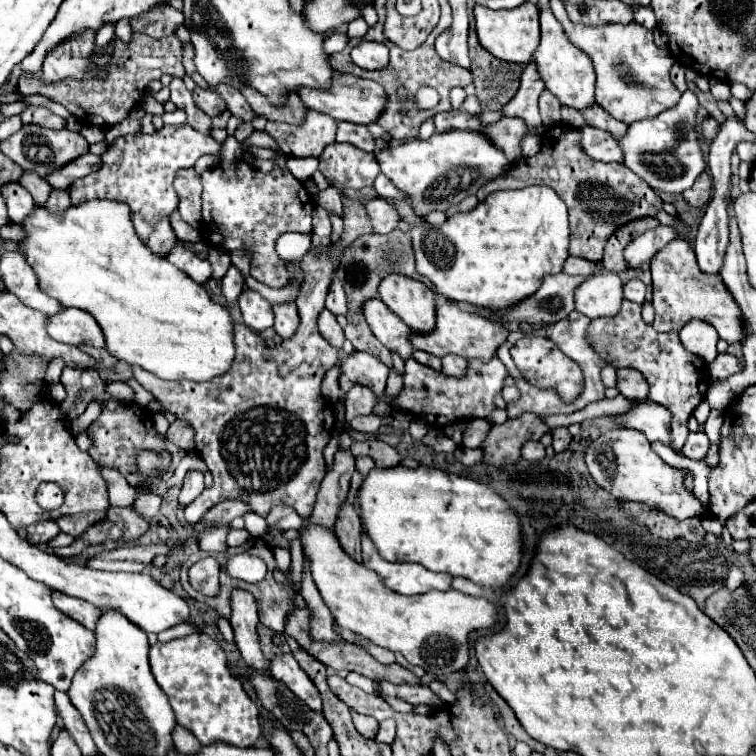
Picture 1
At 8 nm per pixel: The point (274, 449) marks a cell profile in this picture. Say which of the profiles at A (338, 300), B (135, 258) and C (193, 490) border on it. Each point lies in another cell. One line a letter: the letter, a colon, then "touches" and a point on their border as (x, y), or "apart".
A: touches (328, 291)
B: touches (194, 380)
C: touches (196, 497)

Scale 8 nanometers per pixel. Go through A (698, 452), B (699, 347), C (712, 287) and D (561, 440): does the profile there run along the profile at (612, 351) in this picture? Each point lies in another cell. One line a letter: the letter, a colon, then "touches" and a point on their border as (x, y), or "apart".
A: touches (685, 440)
B: touches (690, 350)
C: touches (663, 331)
D: apart

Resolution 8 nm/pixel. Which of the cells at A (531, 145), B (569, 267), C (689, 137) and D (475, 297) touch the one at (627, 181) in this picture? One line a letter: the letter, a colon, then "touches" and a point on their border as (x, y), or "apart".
A: touches (537, 152)
B: touches (584, 258)
C: touches (640, 177)
D: touches (554, 192)

